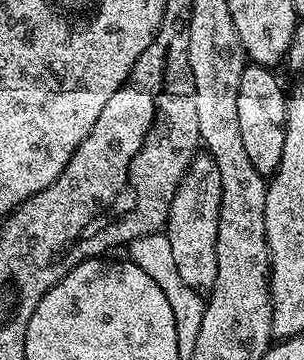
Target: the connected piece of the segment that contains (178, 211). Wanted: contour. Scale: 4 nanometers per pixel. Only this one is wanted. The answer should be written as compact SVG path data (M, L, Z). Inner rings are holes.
M197 154L174 194L174 202L170 202L166 225L170 251L174 254L174 266L178 266L182 282L197 290L211 290L214 278L218 278L216 235L221 202L222 174L218 174L218 166L212 156Z

